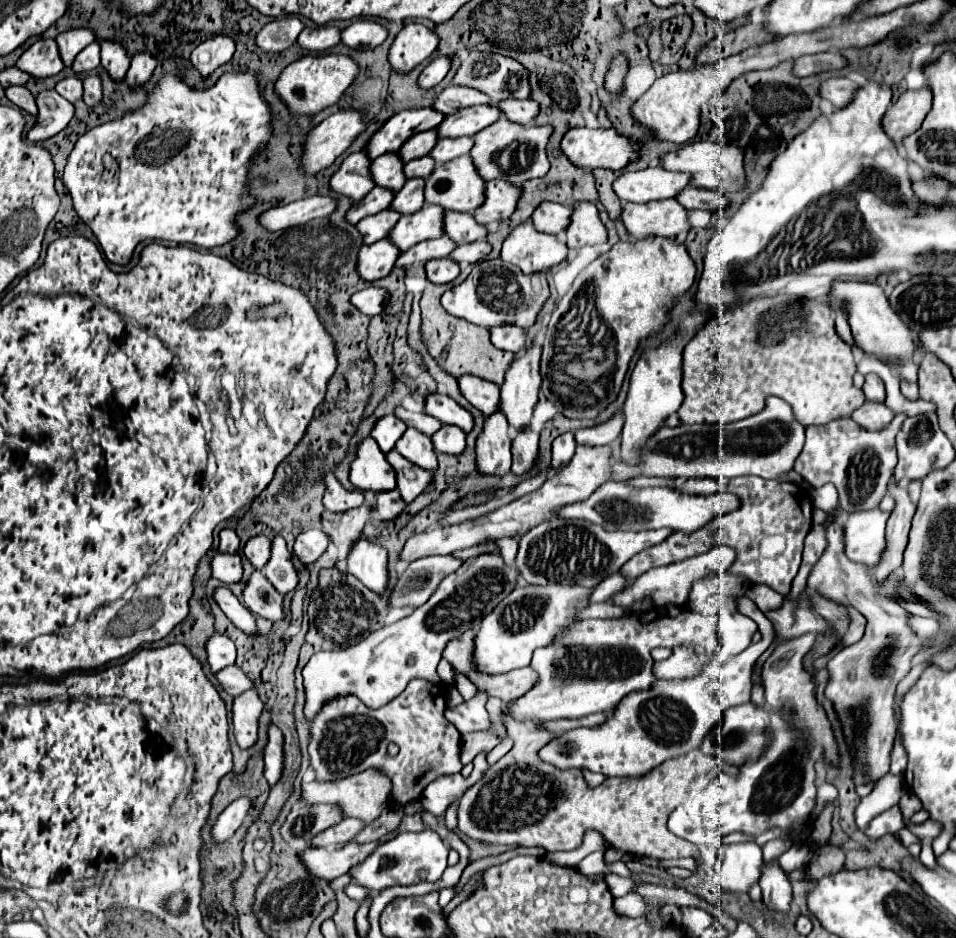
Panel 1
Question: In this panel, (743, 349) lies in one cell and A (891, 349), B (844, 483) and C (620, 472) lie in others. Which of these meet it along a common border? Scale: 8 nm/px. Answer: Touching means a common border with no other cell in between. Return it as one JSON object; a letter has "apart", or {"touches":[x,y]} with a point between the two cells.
{"A":{"touches":[829,306]},"B":{"touches":[829,421]},"C":{"touches":[753,413]}}

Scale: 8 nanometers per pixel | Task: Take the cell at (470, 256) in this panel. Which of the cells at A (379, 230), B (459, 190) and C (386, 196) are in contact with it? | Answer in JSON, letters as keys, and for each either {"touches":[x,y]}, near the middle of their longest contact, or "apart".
{"A":"apart","B":"apart","C":"apart"}

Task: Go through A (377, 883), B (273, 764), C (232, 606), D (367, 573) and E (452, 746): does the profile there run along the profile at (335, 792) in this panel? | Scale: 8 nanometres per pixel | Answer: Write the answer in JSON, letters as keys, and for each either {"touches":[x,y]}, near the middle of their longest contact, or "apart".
{"A":"apart","B":"apart","C":"apart","D":"apart","E":{"touches":[359,773]}}

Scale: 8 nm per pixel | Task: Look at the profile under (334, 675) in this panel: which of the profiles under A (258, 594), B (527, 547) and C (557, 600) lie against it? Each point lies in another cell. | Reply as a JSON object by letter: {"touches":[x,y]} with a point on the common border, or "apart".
{"A":"apart","B":{"touches":[517,570]},"C":{"touches":[498,604]}}

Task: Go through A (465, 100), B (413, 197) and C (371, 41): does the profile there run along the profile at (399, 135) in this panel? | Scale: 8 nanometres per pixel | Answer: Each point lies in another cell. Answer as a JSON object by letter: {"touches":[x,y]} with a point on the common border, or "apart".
{"A":{"touches":[438,111]},"B":"apart","C":"apart"}

